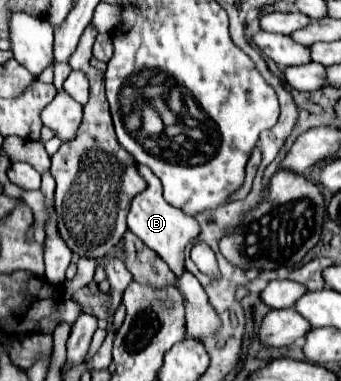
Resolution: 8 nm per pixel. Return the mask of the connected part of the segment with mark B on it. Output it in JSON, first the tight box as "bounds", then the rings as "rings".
{"bounds":[128,166,200,276],"rings":[[[138,166],[140,176],[146,180],[148,188],[144,192],[140,192],[138,196],[134,196],[130,212],[128,212],[128,228],[148,246],[152,248],[168,266],[174,274],[182,276],[184,268],[184,250],[186,246],[200,234],[200,226],[192,216],[186,216],[182,210],[172,208],[164,196],[162,196],[162,184],[160,180],[154,176],[154,172],[150,172],[150,168],[146,166]]]}

